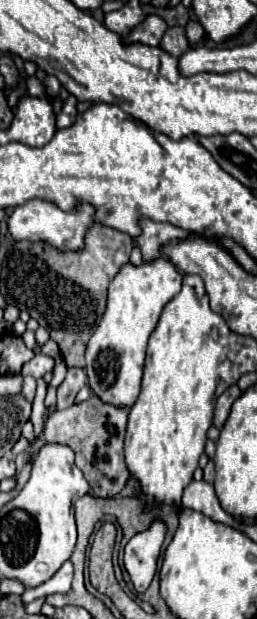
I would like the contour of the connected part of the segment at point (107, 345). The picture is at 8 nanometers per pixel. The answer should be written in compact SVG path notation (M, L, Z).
M156 259L134 267L124 265L108 287L108 305L96 331L86 347L86 375L92 393L108 405L126 409L140 395L142 367L146 359L146 343L154 331L166 303L180 293L182 273L168 261Z

